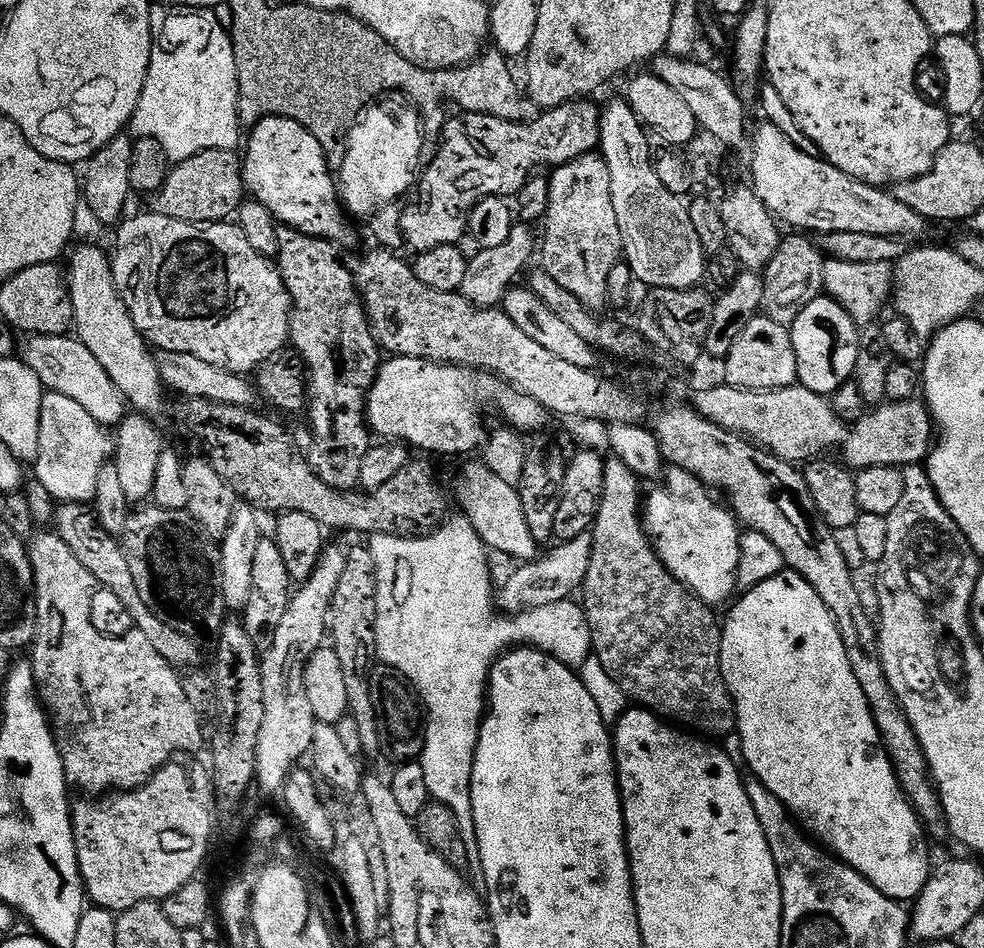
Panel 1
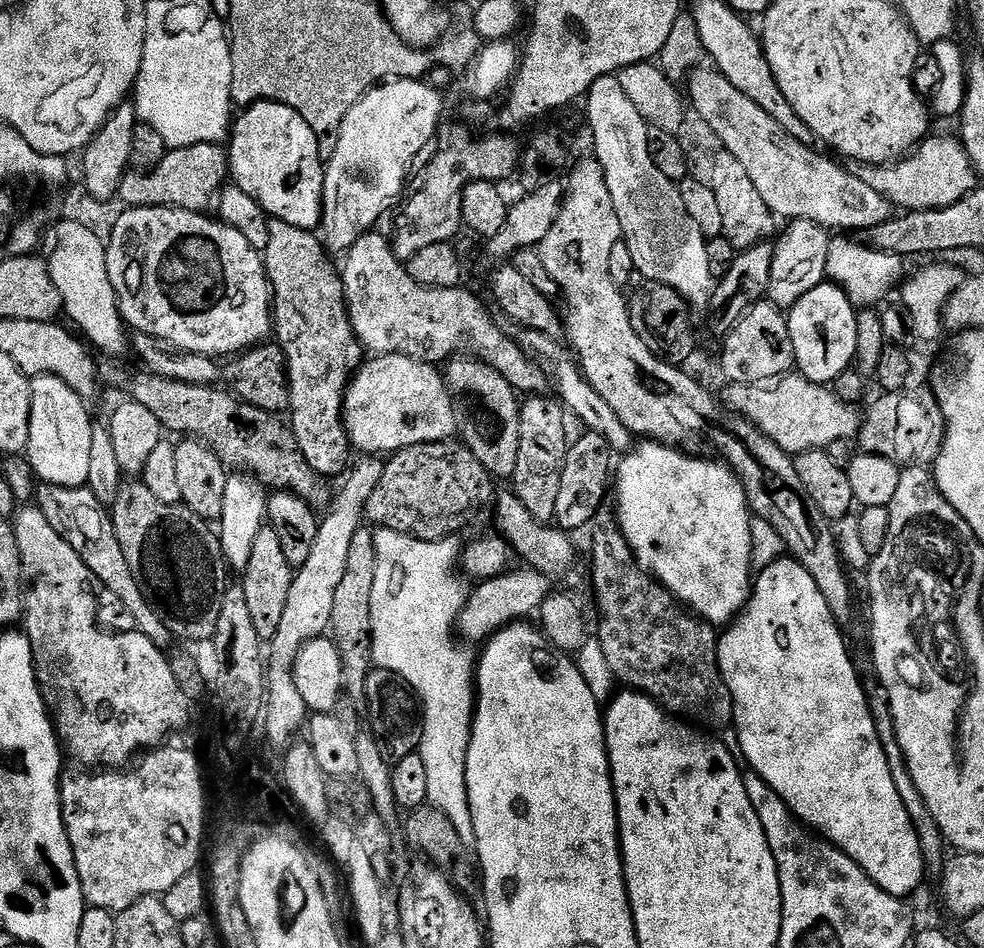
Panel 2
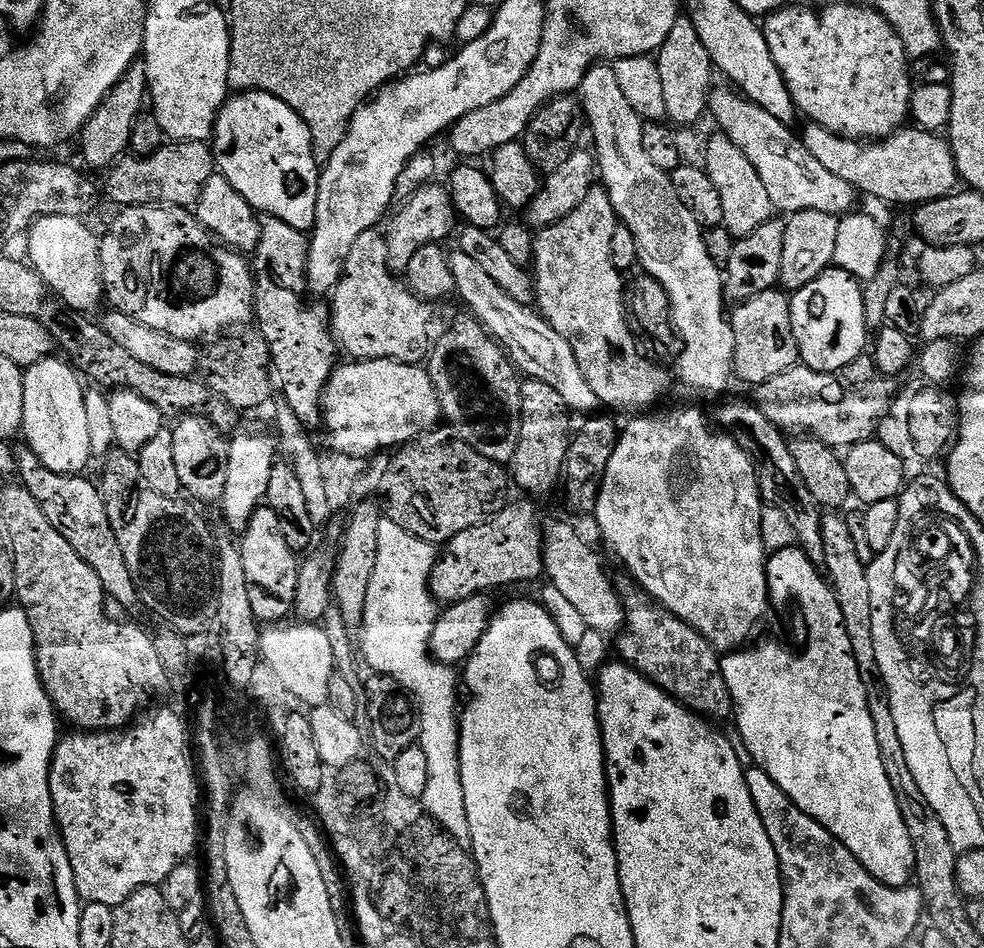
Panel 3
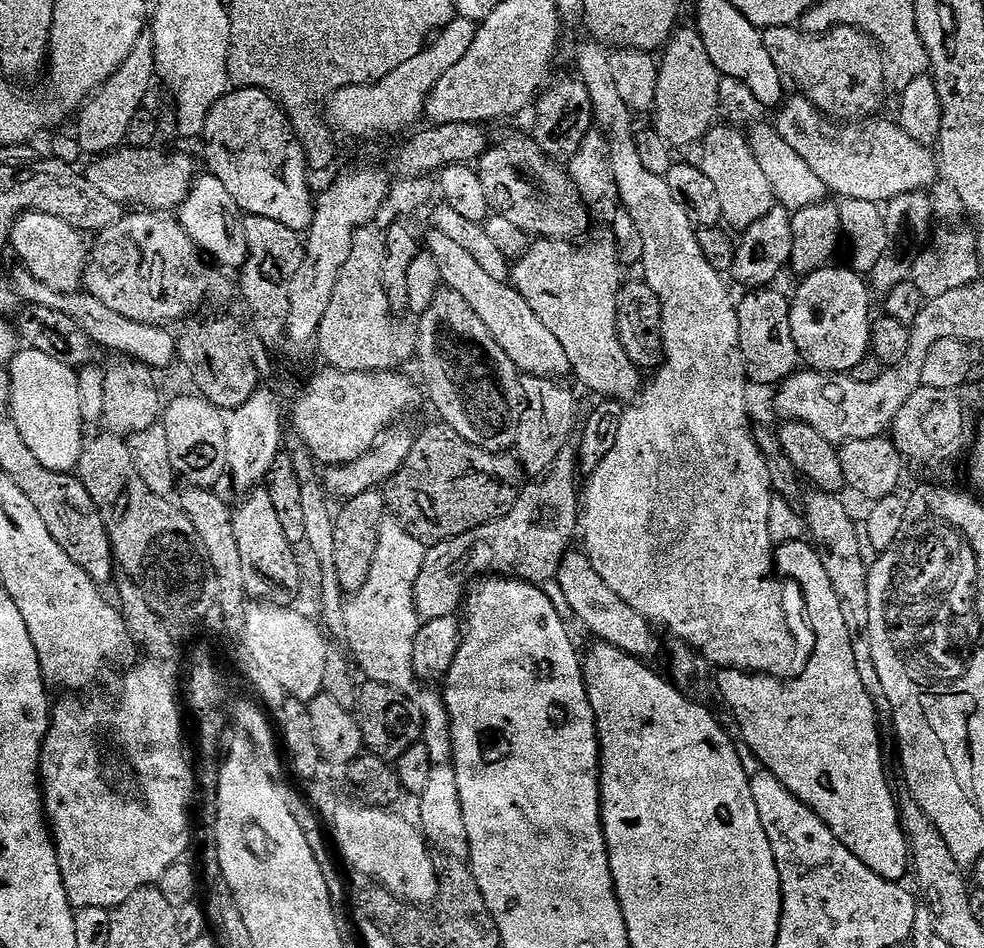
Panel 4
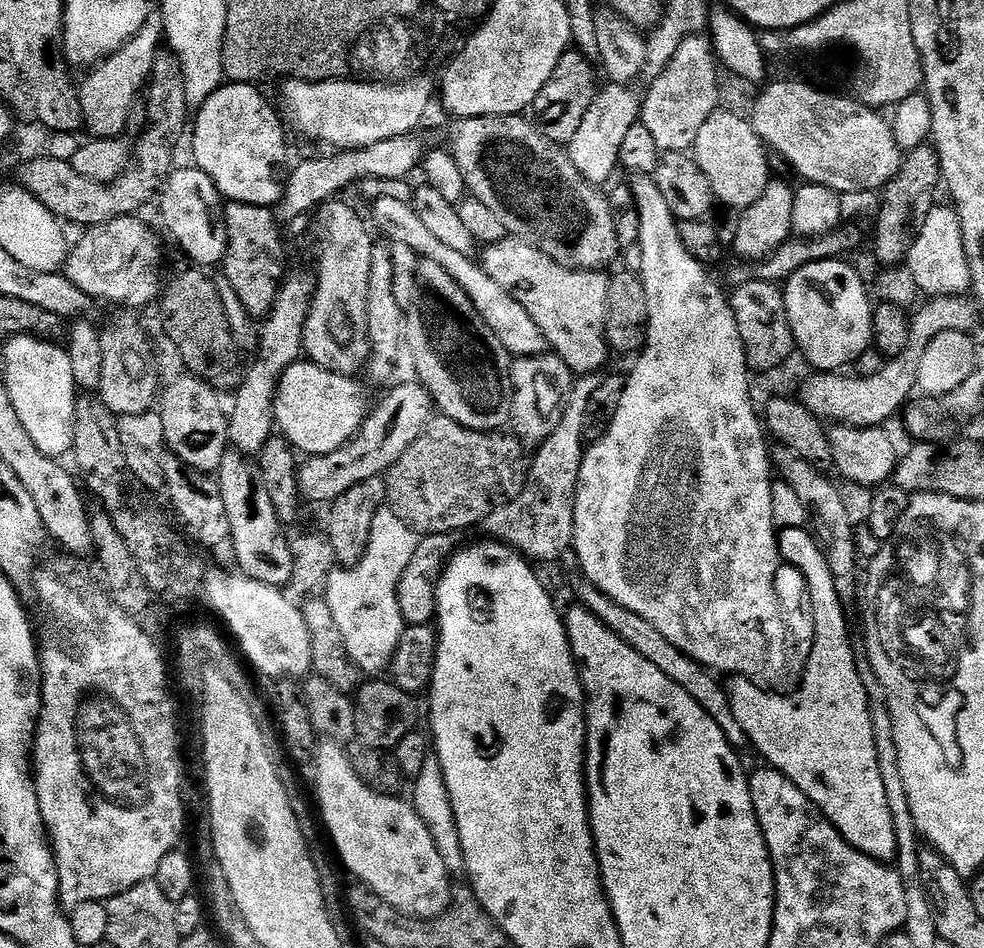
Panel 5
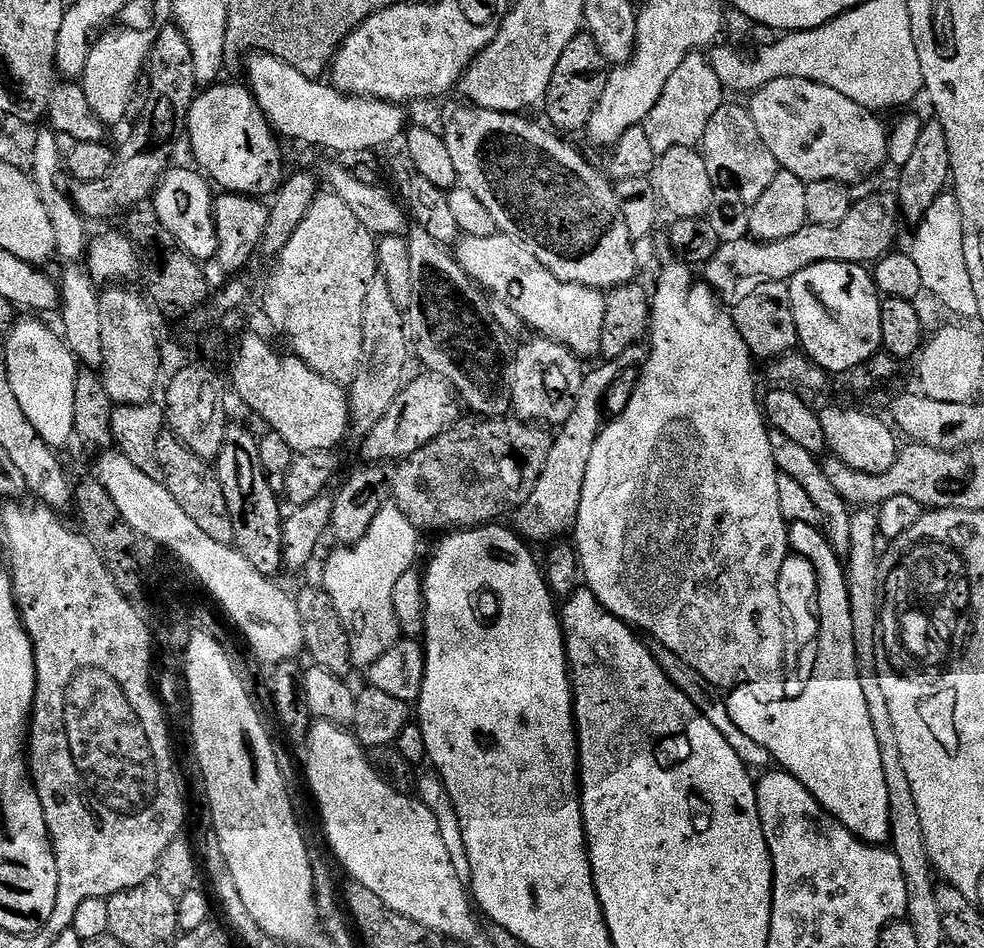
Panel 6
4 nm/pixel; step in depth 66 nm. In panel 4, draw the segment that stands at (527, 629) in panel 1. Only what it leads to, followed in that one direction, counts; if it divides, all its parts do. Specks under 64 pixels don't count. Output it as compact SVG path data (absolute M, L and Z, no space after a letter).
M395 518L385 519L382 530L380 531L380 537L378 538L378 554L374 554L374 566L370 566L370 578L366 578L364 585L358 589L357 592L351 593L350 599L347 601L345 606L346 614L346 634L348 635L347 647L352 647L352 652L356 655L354 657L355 663L360 663L360 668L365 672L365 677L368 680L373 680L379 684L389 684L398 689L399 692L405 692L406 695L413 698L418 697L420 712L424 715L424 734L422 737L422 743L429 748L430 758L432 759L432 769L430 770L430 780L426 785L426 790L420 795L421 798L421 822L419 827L422 829L428 842L436 849L436 847L441 848L439 851L443 855L454 858L455 860L468 860L468 855L470 854L470 842L466 838L466 822L462 818L462 802L458 798L458 778L456 777L456 767L452 764L452 721L448 718L448 712L444 709L444 701L442 699L441 693L436 692L424 692L419 696L420 686L422 686L421 681L417 679L415 671L412 668L412 655L414 654L414 642L415 636L418 634L422 621L420 615L416 613L416 607L414 606L414 581L418 578L418 570L422 570L422 562L424 561L424 553L426 551L426 546L418 538L414 538L411 532L400 523L399 520Z

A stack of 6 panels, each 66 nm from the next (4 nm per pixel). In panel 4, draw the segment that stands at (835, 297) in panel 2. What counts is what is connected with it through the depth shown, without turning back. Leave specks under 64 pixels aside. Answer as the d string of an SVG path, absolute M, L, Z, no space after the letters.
M832 267L820 268L799 281L800 289L790 300L790 330L801 361L809 369L848 374L870 352L874 321L868 317L870 288L865 277L851 267Z

